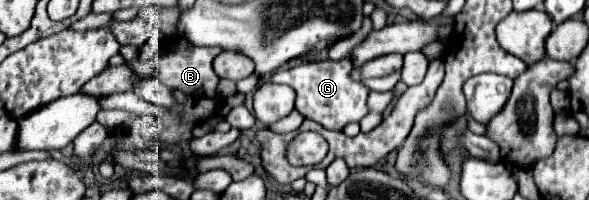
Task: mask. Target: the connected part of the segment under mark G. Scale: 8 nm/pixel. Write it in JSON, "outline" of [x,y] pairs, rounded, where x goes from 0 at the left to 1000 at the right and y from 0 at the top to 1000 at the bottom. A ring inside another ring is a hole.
{"outline":[[[596,295],[579,305],[538,305],[538,315],[511,315],[494,345],[480,345],[463,365],[453,405],[457,415],[484,415],[501,445],[504,505],[501,545],[518,585],[545,615],[552,645],[579,655],[589,615],[613,605],[623,565],[623,435],[599,405],[593,365],[599,355]]]}

